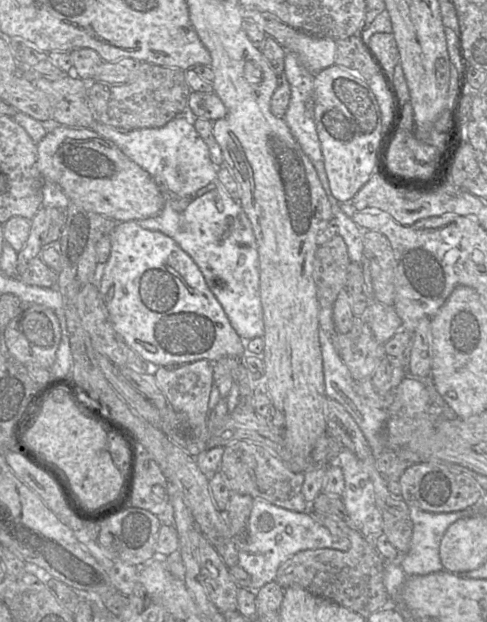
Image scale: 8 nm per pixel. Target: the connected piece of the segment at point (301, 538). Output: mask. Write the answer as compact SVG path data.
M263 498L253 499L247 528L236 538L239 542L238 565L250 576L251 591L275 581L280 565L300 551L324 548L347 551L350 548L350 541L333 536L328 528L315 520L313 511L291 511Z

